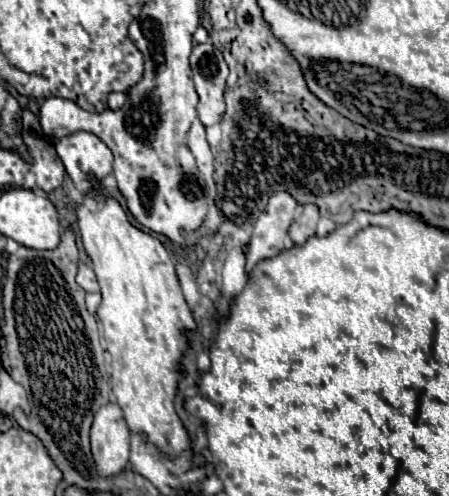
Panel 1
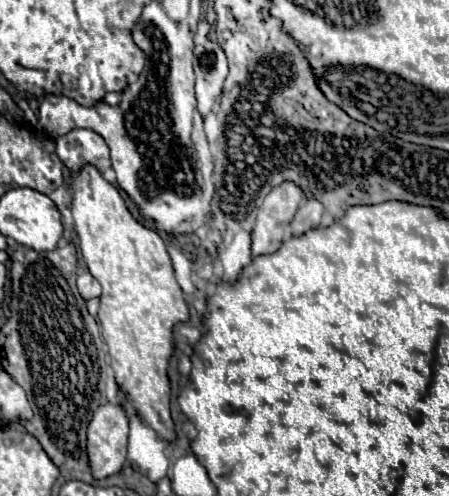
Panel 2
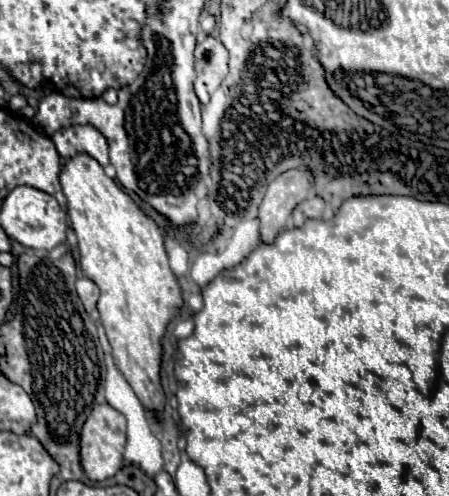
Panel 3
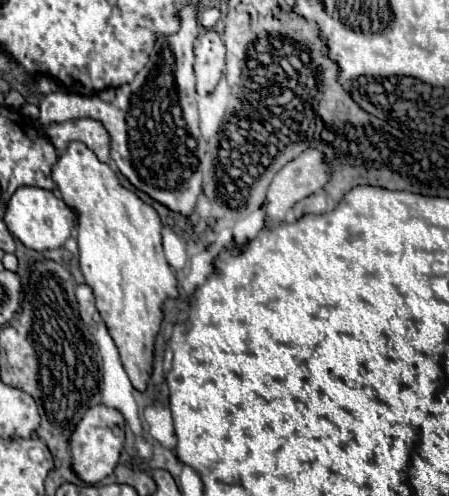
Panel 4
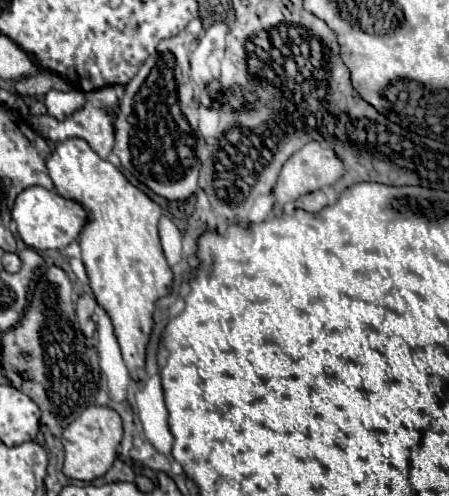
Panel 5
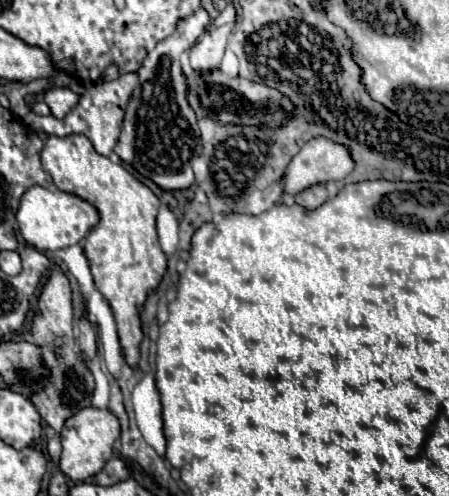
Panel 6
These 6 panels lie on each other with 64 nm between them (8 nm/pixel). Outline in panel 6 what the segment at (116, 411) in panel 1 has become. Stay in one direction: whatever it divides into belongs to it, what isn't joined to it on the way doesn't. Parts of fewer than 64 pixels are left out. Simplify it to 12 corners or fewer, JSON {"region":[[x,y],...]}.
{"region":[[84,408],[62,428],[60,470],[96,476],[114,454],[120,422]]}

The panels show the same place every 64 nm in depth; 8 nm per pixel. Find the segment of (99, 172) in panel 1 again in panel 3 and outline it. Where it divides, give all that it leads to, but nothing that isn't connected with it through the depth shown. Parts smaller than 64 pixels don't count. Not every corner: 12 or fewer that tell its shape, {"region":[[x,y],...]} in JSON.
{"region":[[94,126],[52,136],[62,158],[92,156],[108,166],[106,138]]}

